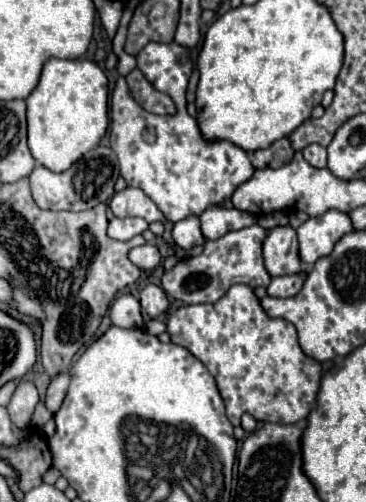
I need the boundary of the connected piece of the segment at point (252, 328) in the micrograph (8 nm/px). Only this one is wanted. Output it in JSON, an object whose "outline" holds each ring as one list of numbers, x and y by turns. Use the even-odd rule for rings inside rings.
{"outline":[[235,284,213,304,181,306,169,316,167,330,171,342,187,348,215,378,233,426,241,424,245,412,259,422,295,424,315,408,321,364,303,354,291,322,267,316,251,286],[245,316,255,322,245,322]]}

